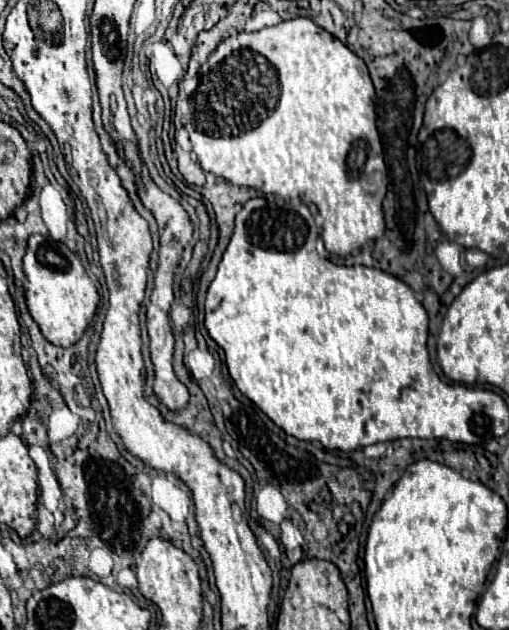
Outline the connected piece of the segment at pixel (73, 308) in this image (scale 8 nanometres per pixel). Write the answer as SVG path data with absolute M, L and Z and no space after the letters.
M30 235L24 255L24 297L30 315L42 329L42 335L60 347L70 347L86 331L90 319L98 307L98 291L86 275L78 255L70 251L62 241L54 241L44 235Z

